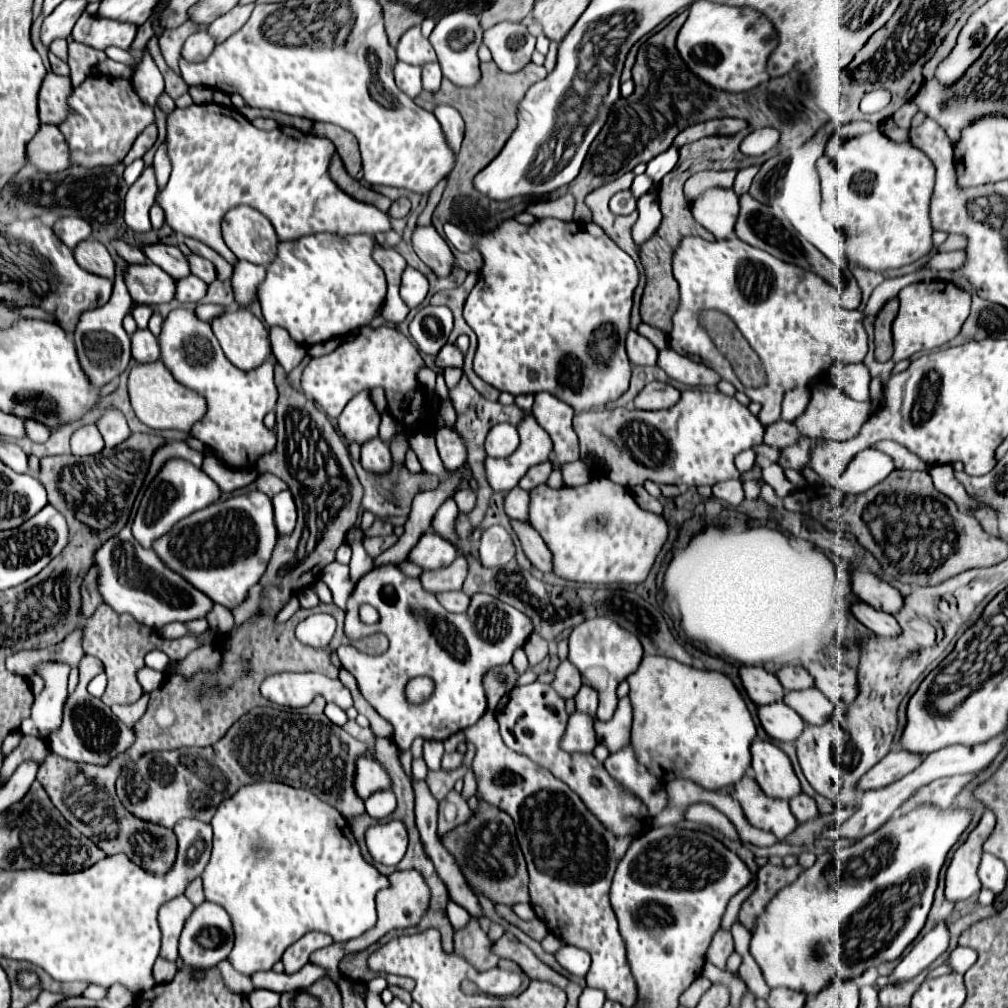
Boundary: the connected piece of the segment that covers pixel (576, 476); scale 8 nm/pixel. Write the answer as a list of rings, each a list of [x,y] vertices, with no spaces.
[[[582,460],[568,462],[566,466],[562,466],[562,480],[564,480],[566,486],[586,484],[590,480],[590,468]]]

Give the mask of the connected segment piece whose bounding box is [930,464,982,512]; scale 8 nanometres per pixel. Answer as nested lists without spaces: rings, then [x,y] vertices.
[[[948,464],[946,466],[932,466],[930,468],[930,476],[932,476],[936,490],[942,492],[942,494],[946,494],[946,496],[950,496],[962,510],[968,512],[968,510],[974,510],[974,508],[982,506],[980,502],[976,502],[974,498],[970,498],[966,494],[964,486],[956,480],[952,466],[948,466]]]

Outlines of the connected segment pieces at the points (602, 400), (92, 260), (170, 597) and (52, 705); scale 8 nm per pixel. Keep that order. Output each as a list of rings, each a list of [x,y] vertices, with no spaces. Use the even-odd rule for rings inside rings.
[[[538,218],[534,224],[524,226],[518,224],[516,220],[506,220],[502,222],[502,226],[498,226],[498,230],[490,230],[490,234],[482,234],[482,238],[470,238],[470,234],[466,234],[462,228],[446,222],[444,224],[444,232],[446,238],[452,242],[452,246],[478,246],[478,250],[482,252],[484,258],[484,266],[480,270],[480,278],[478,284],[472,288],[466,306],[463,308],[463,317],[466,324],[476,332],[478,336],[478,348],[476,348],[476,356],[474,356],[474,372],[488,384],[492,384],[494,388],[502,390],[502,392],[510,392],[510,394],[538,394],[538,392],[550,392],[556,398],[564,400],[566,404],[570,404],[576,412],[584,412],[590,410],[594,406],[604,406],[616,398],[620,398],[630,384],[630,360],[626,356],[626,332],[630,330],[630,308],[632,308],[632,292],[638,286],[638,270],[634,260],[618,246],[614,246],[614,242],[606,236],[606,232],[596,226],[594,222],[562,222],[556,218]],[[594,332],[608,332],[608,358],[604,358],[606,364],[596,364],[596,360],[590,354],[590,344],[594,340]]]
[[[88,238],[88,242],[80,242],[74,248],[74,258],[84,270],[114,280],[114,260],[104,244]]]
[[[168,442],[164,448],[160,448],[152,458],[152,464],[133,504],[126,526],[118,532],[118,536],[108,538],[94,552],[94,566],[98,568],[96,584],[98,584],[98,594],[102,596],[102,602],[118,614],[130,614],[136,622],[152,630],[160,630],[164,624],[170,624],[170,622],[188,622],[194,618],[204,618],[212,610],[212,600],[206,594],[202,594],[190,582],[180,578],[180,574],[166,568],[160,562],[160,558],[154,554],[154,550],[142,548],[132,535],[131,527],[145,491],[162,466],[172,458],[188,460],[196,468],[202,466],[202,456],[196,450],[188,448],[184,442]]]
[[[40,662],[34,670],[42,680],[44,688],[34,696],[32,714],[20,726],[24,734],[46,740],[52,730],[58,730],[62,724],[62,706],[68,696],[68,672],[66,662]]]

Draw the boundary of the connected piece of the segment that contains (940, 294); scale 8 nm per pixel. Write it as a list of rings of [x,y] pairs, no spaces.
[[[928,280],[904,286],[898,292],[900,310],[892,322],[892,340],[894,340],[894,354],[892,360],[900,362],[914,352],[932,350],[946,342],[950,342],[966,322],[970,314],[972,296],[970,292],[958,288],[948,280]]]

